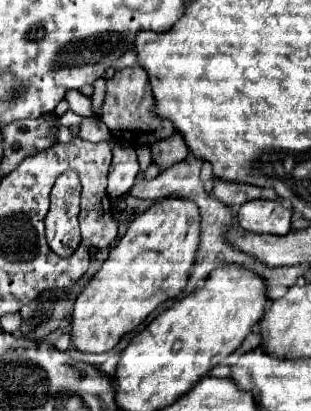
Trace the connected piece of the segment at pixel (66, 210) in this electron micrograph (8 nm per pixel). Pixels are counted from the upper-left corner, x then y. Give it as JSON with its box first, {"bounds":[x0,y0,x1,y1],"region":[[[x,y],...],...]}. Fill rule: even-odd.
{"bounds":[45,171,81,257],"region":[[[66,171],[60,175],[51,191],[51,207],[45,217],[47,243],[61,257],[71,255],[81,241],[77,223],[80,194],[81,183],[74,171]]]}

